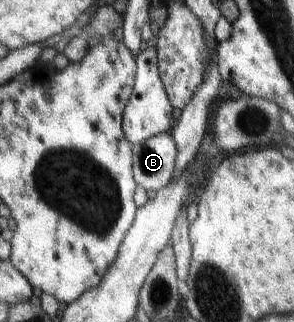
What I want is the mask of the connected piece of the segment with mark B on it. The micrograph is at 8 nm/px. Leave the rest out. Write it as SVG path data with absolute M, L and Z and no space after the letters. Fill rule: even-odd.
M170 132L160 133L133 144L132 167L137 185L145 191L163 189L174 175L177 145Z

